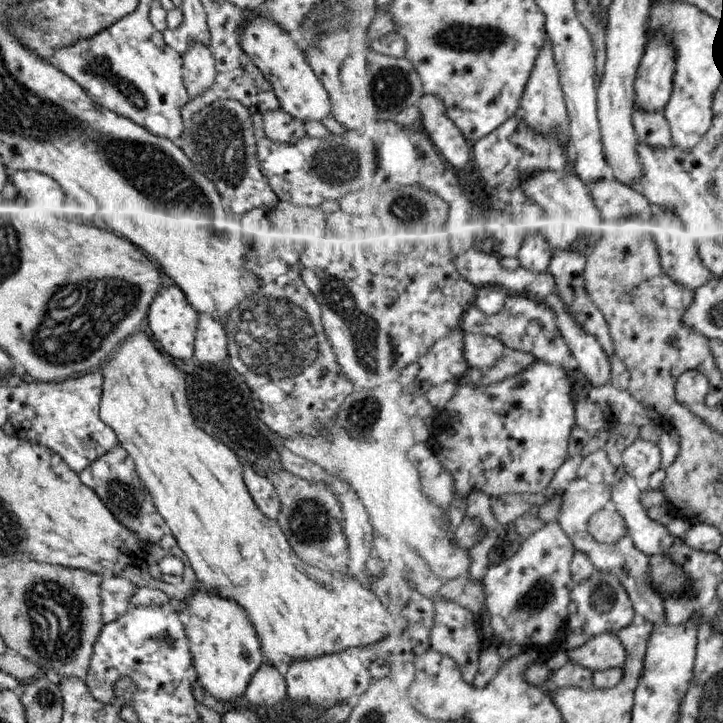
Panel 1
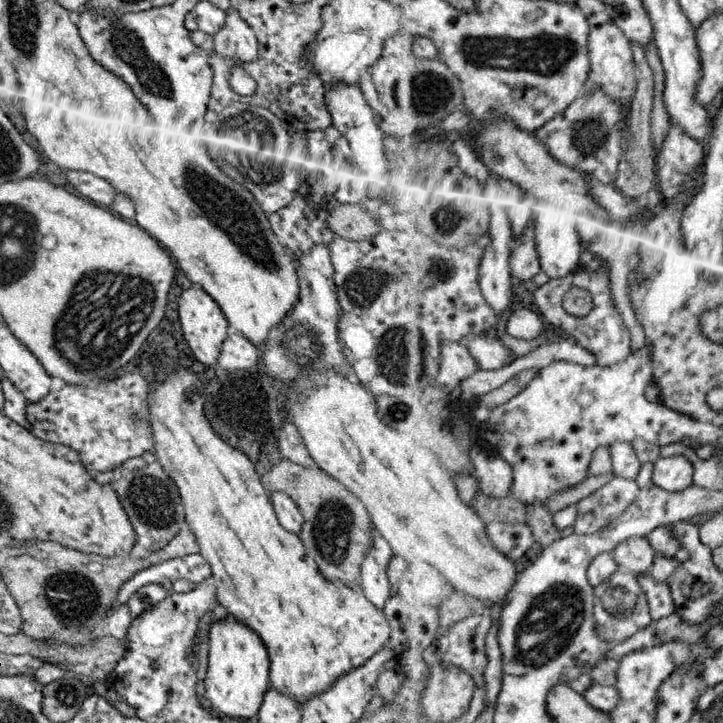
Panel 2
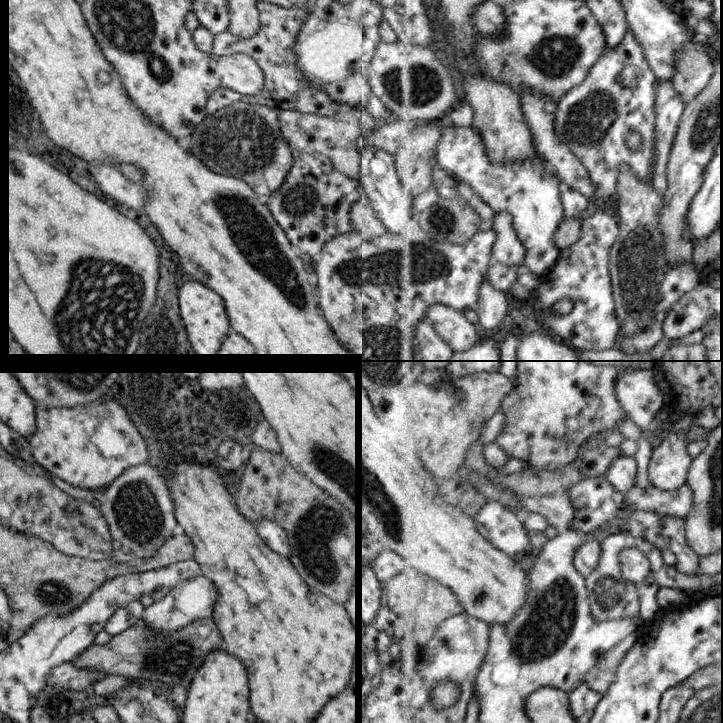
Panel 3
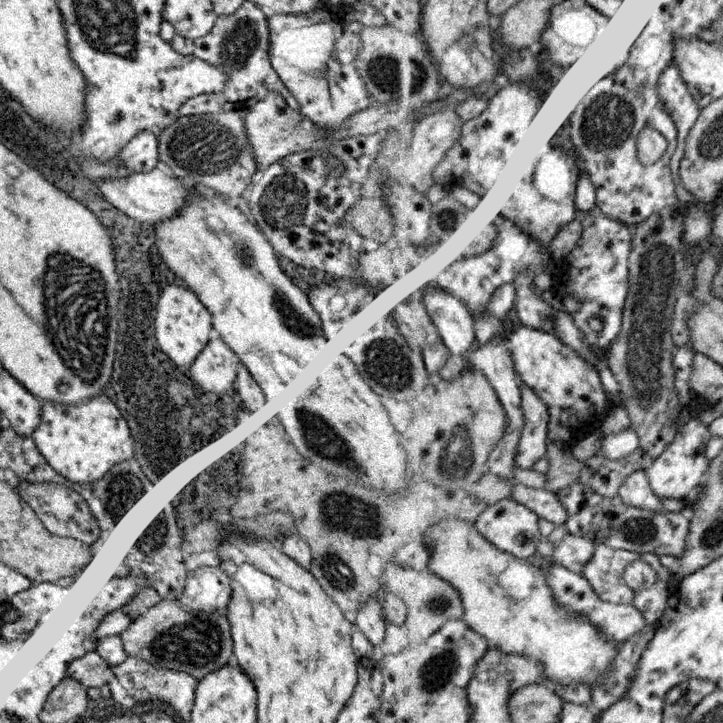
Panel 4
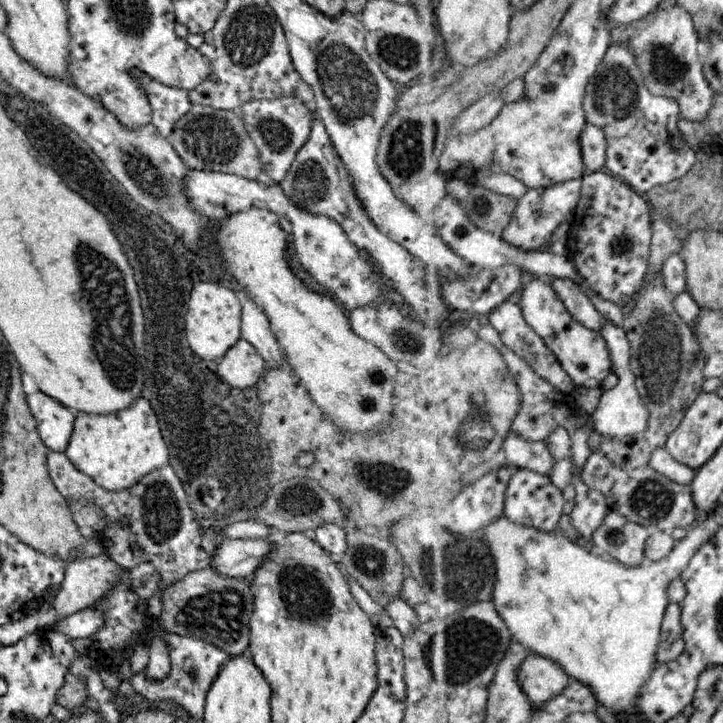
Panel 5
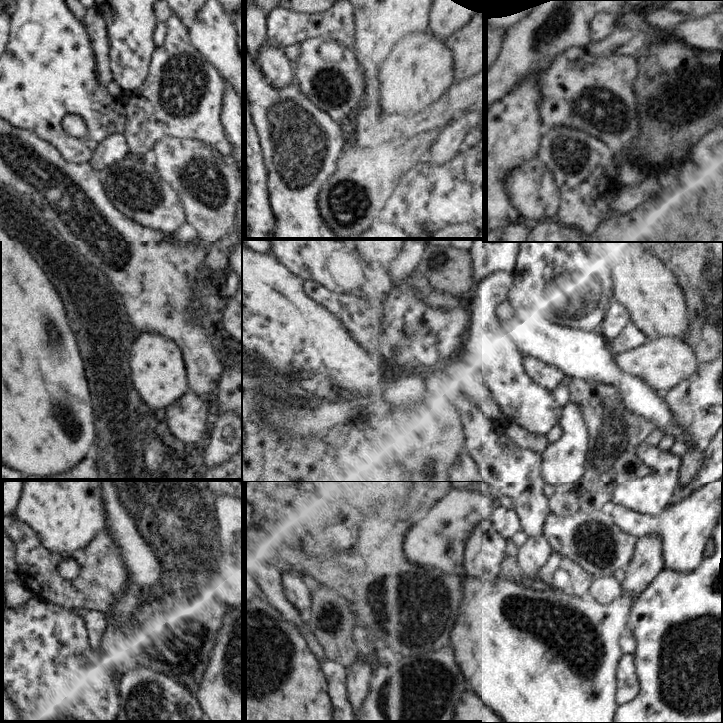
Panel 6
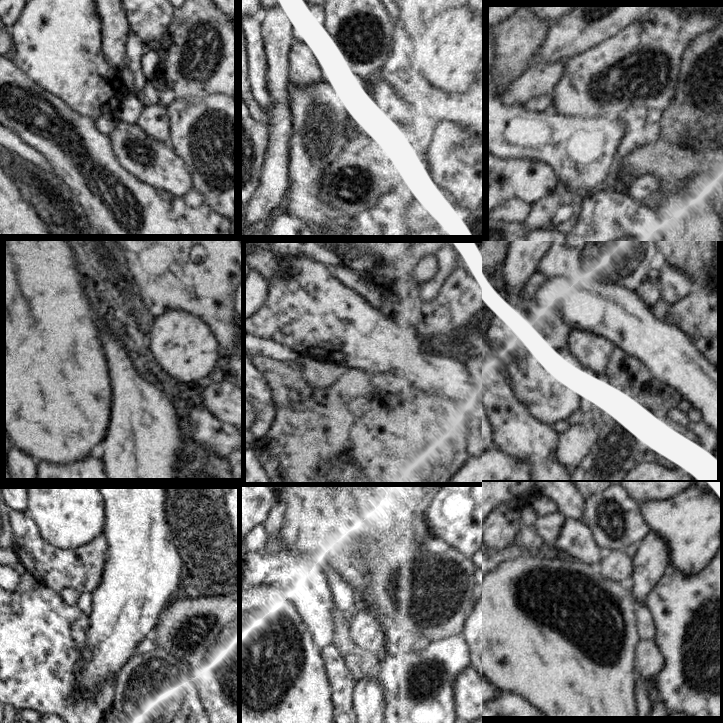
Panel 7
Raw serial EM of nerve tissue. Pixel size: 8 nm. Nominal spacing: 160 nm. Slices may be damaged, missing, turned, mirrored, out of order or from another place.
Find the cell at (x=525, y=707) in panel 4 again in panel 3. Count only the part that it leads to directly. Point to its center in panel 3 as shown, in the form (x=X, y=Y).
(x=549, y=709)

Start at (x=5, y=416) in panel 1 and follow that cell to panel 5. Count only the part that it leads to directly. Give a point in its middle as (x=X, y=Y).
(x=118, y=450)

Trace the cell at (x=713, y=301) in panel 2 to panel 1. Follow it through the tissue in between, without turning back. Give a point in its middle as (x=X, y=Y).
(x=646, y=309)

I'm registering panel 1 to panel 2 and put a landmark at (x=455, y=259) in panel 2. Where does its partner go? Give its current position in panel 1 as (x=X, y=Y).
(x=421, y=246)

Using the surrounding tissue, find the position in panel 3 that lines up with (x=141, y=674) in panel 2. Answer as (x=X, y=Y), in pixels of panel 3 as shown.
(x=131, y=684)

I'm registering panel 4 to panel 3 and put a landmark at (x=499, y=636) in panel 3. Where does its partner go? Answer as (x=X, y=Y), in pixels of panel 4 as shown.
(x=505, y=639)

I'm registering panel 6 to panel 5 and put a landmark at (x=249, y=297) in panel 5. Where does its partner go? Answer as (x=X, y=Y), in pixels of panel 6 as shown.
(x=193, y=344)

